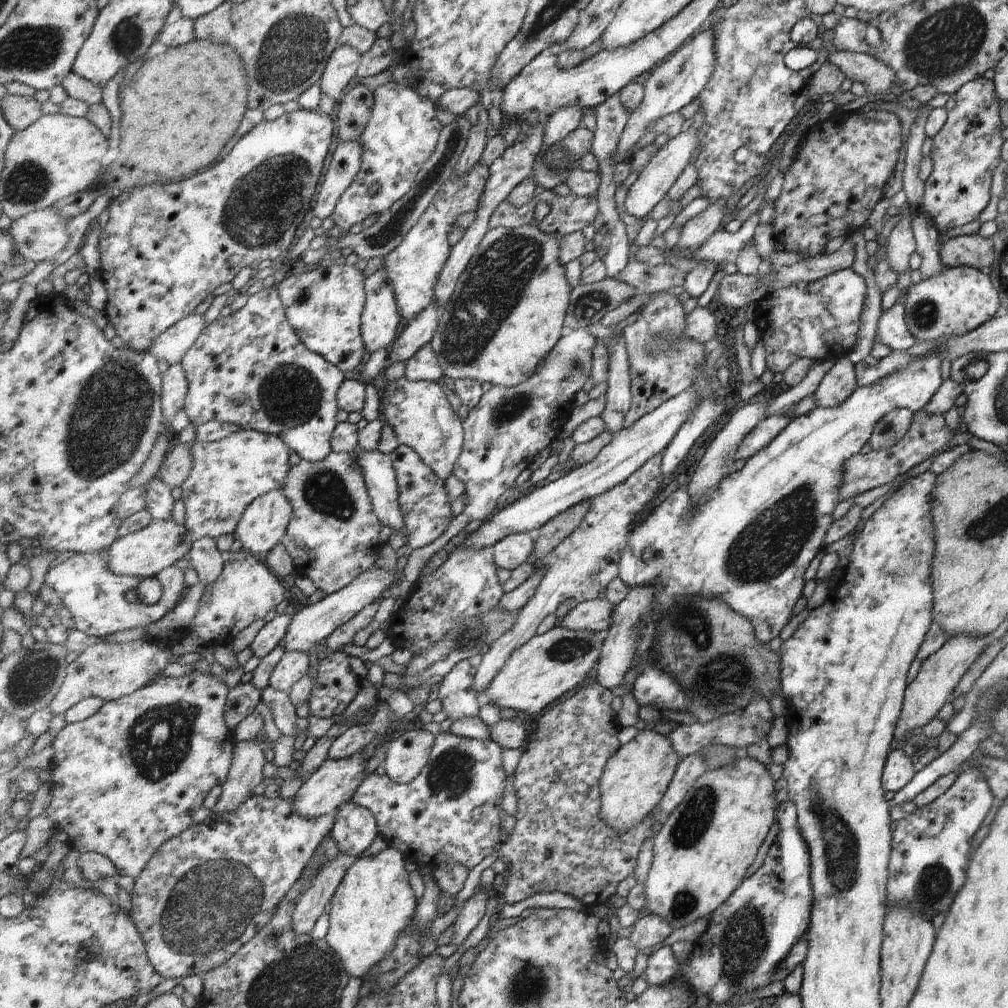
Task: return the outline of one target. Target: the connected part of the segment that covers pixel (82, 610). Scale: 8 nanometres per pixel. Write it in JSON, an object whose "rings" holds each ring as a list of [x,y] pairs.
{"rings":[[[106,550],[66,555],[53,563],[45,575],[45,584],[61,596],[62,604],[71,612],[74,627],[86,635],[103,638],[119,630],[148,627],[173,612],[180,603],[181,596],[185,596],[184,570],[173,565],[156,576],[163,585],[163,598],[157,604],[141,605],[137,601],[129,602],[127,592],[137,588],[143,579],[114,573],[108,564],[105,564],[105,552]]]}

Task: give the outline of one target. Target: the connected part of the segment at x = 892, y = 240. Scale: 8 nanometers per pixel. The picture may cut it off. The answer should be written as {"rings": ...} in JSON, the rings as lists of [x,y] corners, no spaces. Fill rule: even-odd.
{"rings":[[[901,205],[898,209],[898,221],[886,241],[886,259],[891,270],[901,274],[910,271],[908,260],[911,253],[916,252],[916,246],[910,229],[912,210],[907,205]]]}

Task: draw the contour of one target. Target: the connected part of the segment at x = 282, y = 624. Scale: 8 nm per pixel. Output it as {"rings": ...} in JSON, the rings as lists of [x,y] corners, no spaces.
{"rings":[[[284,614],[276,615],[272,621],[266,623],[249,645],[253,654],[260,659],[271,654],[284,640],[291,623],[291,616]]]}

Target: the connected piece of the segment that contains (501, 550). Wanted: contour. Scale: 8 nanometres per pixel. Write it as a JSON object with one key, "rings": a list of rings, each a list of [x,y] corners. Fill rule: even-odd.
{"rings":[[[515,533],[506,536],[492,546],[493,556],[499,568],[506,568],[509,572],[525,564],[534,548],[533,538],[528,533]]]}

